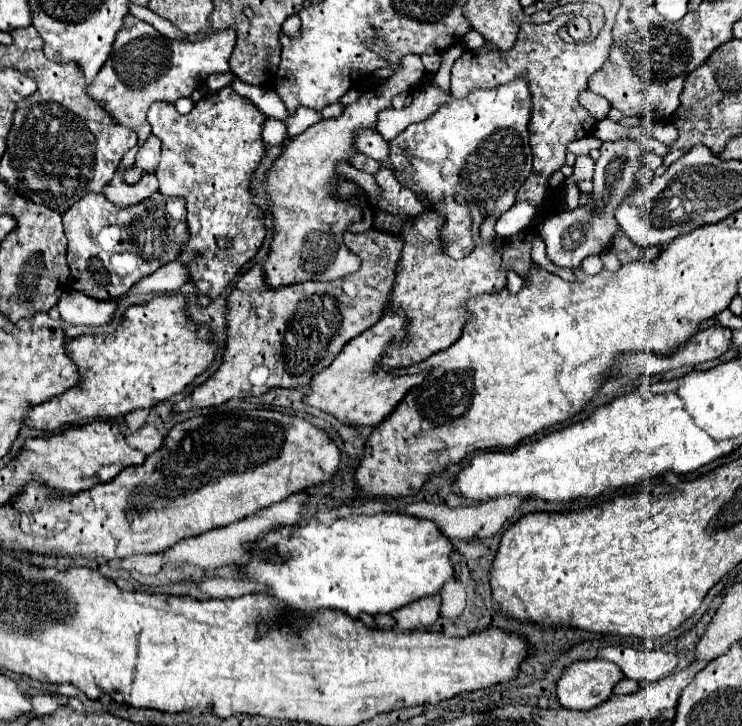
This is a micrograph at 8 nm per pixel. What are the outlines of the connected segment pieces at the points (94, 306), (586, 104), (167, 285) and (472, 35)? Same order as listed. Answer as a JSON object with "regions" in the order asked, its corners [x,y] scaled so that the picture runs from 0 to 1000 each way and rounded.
{"regions":[[[[92,399],[81,410],[81,435],[102,449],[132,449],[148,444],[156,416],[137,416],[113,408],[111,402]]],[[[794,123],[782,129],[782,143],[790,152],[795,152],[795,157],[803,160],[803,165],[811,165],[825,149],[825,146],[819,146],[819,138]]],[[[232,358],[229,364],[218,366],[208,377],[191,383],[186,391],[178,394],[178,405],[216,405],[216,402],[235,402],[243,394],[248,394],[256,383],[253,369],[248,366],[248,358]]],[[[635,41],[621,54],[623,62],[631,69],[643,69],[647,63],[652,63],[652,50],[643,43]]]]}

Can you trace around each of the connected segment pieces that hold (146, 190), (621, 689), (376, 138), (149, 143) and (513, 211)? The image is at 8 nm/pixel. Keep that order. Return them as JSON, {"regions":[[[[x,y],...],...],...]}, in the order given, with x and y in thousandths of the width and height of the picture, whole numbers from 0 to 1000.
{"regions":[[[[175,207],[175,209],[164,218],[156,242],[146,251],[146,256],[140,256],[140,264],[137,264],[137,267],[140,267],[148,278],[154,278],[154,281],[159,281],[159,284],[183,281],[183,278],[199,273],[205,264],[213,262],[210,253],[194,253],[194,251],[167,253],[167,237],[170,237],[178,226],[181,226],[181,207]]],[[[841,934],[841,937],[836,937],[830,945],[827,945],[827,959],[836,959],[836,956],[852,956],[852,953],[857,953],[860,950],[860,942],[854,939],[854,937],[846,937],[846,934]]],[[[488,179],[480,187],[480,204],[482,204],[482,209],[488,209],[509,223],[518,223],[523,218],[523,196],[507,179]]],[[[202,187],[183,212],[183,229],[194,240],[210,240],[213,223],[216,223],[216,193],[210,187]]],[[[708,277],[695,278],[685,292],[674,295],[666,317],[671,325],[690,325],[706,314],[714,314],[726,292],[728,288],[717,284],[717,281]]]]}

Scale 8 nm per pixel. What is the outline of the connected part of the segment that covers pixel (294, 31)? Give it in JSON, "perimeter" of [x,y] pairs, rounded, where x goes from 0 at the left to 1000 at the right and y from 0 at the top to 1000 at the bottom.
{"perimeter":[[[391,22],[383,33],[380,33],[380,44],[391,52],[399,52],[404,47],[404,25],[402,22]]]}

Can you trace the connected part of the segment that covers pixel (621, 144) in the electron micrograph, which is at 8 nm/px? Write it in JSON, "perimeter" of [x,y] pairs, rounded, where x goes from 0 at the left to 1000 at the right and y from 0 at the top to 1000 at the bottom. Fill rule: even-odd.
{"perimeter":[[[833,193],[817,196],[809,204],[811,215],[801,229],[801,262],[790,278],[784,278],[776,289],[757,289],[736,300],[736,309],[728,317],[728,325],[736,325],[736,350],[739,355],[763,369],[776,369],[795,350],[809,350],[814,342],[825,336],[827,322],[836,317],[830,309],[827,292],[841,278],[841,273],[857,256],[857,240],[865,231],[865,207],[857,193]]]}

